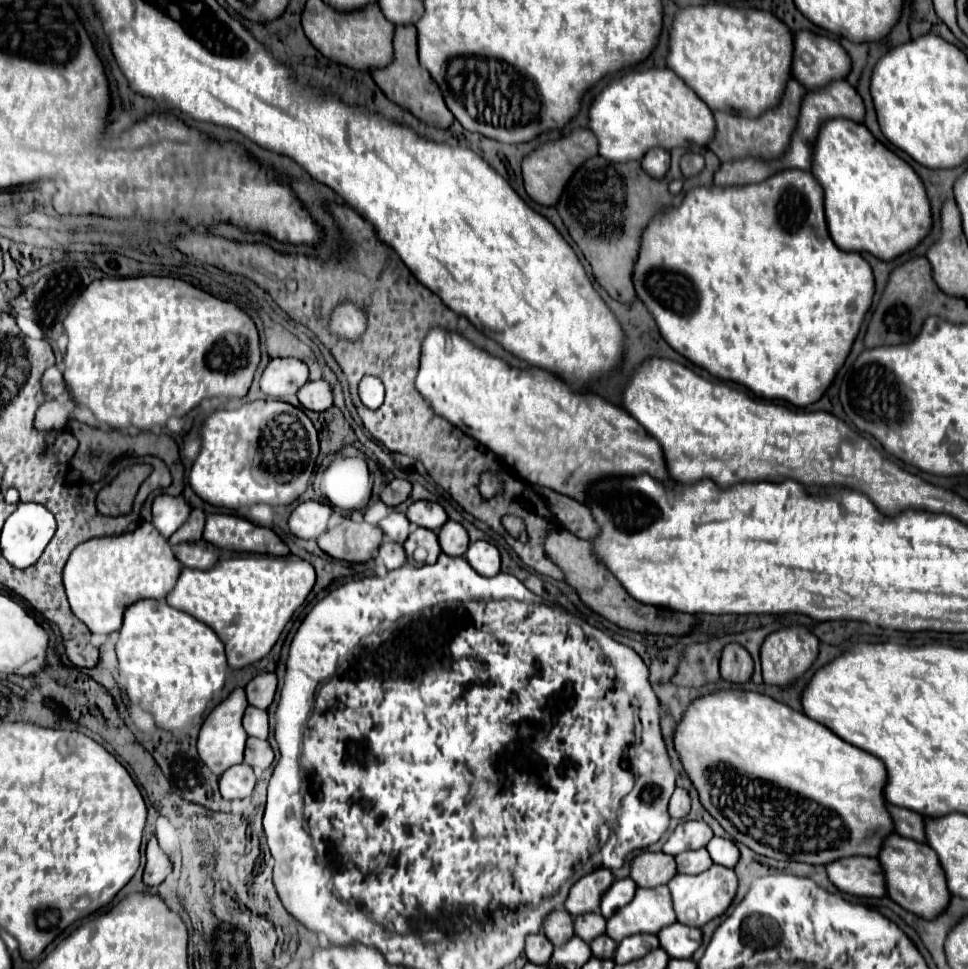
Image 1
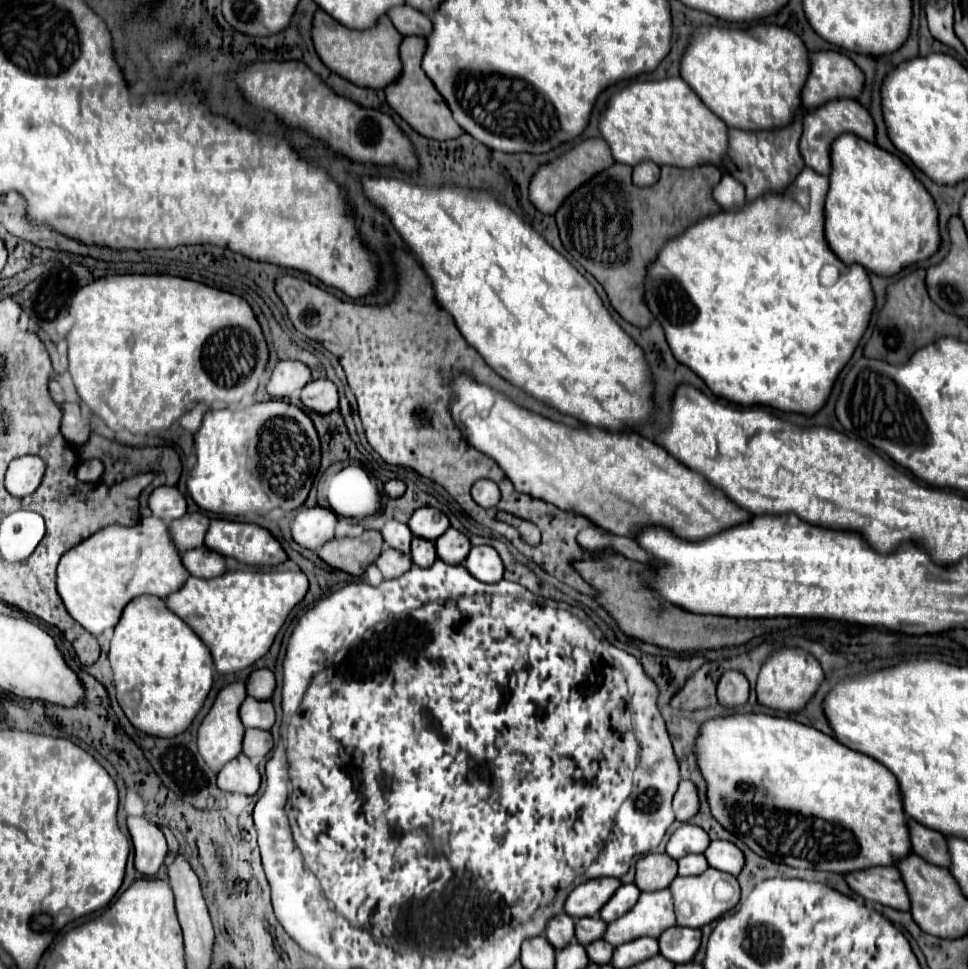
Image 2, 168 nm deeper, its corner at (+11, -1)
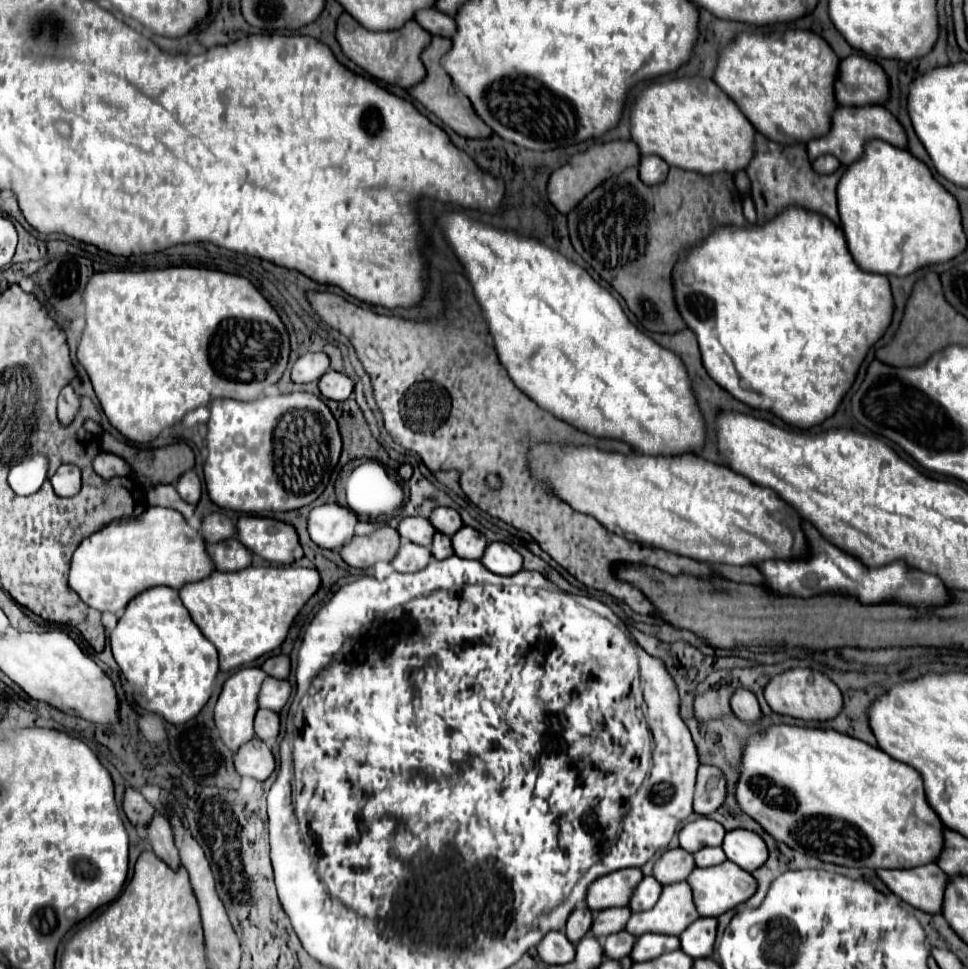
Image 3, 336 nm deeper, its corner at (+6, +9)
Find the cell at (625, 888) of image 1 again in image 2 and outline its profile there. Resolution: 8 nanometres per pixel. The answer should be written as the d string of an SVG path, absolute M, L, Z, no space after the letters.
M633 883L631 885L621 885L617 889L617 893L609 899L609 903L601 909L601 913L599 913L601 919L607 921L607 923L611 923L617 917L625 915L637 903L639 895L641 895L641 891L637 889L637 885L633 885Z

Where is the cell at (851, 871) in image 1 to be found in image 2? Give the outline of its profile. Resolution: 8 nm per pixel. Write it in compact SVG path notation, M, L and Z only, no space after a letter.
M871 867L865 871L855 871L851 875L847 873L845 879L853 891L869 901L899 911L911 911L909 893L897 867Z

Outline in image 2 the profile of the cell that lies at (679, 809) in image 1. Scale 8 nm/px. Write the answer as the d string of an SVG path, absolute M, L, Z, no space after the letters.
M681 781L675 799L673 799L673 811L677 815L677 821L689 821L691 817L697 815L699 811L699 795L697 795L697 787L691 781Z

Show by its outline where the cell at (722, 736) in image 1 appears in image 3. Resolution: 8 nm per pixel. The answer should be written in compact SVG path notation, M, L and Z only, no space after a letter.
M780 723L780 725L770 725L764 731L750 735L744 741L744 749L742 755L738 759L738 781L736 781L736 801L738 807L742 809L742 813L746 813L748 817L752 817L756 823L762 825L762 829L772 835L776 841L786 843L790 849L816 857L820 861L826 863L834 863L834 865L846 865L846 867L870 867L870 869L910 869L922 863L932 863L936 861L936 857L940 855L942 849L942 821L938 819L938 815L932 811L932 807L928 805L926 797L924 797L924 789L922 789L922 777L916 769L908 767L902 761L892 759L888 753L882 753L878 747L870 747L868 743L862 743L854 737L842 735L834 729L820 729L820 727L800 727L800 725L788 725L788 723Z

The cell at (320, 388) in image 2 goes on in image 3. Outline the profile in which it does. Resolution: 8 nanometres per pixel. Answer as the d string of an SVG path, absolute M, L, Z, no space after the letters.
M326 371L320 381L318 381L318 387L320 387L320 393L326 397L326 399L332 399L332 401L344 401L350 397L352 389L354 389L354 383L350 377L346 377L344 373L338 373L338 371Z

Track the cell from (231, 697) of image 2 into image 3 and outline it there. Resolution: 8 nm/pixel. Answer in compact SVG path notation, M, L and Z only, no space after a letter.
M244 667L240 671L236 671L232 677L228 677L222 687L218 703L214 707L214 723L216 723L222 743L226 743L226 747L230 747L230 751L234 751L234 753L244 743L254 739L252 721L254 721L254 713L258 709L256 697L258 697L258 691L260 691L260 685L264 679L266 679L266 673L260 667Z

